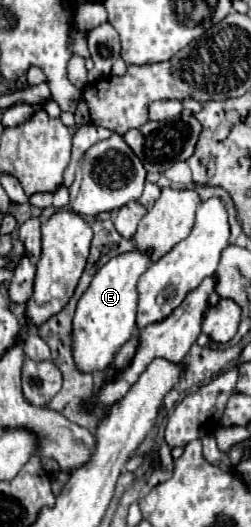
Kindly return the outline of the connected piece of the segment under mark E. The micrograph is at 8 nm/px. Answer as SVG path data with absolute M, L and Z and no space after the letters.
M132 250L108 260L82 294L72 320L72 358L80 372L96 374L110 368L114 356L136 332L136 282L150 268L150 258Z

